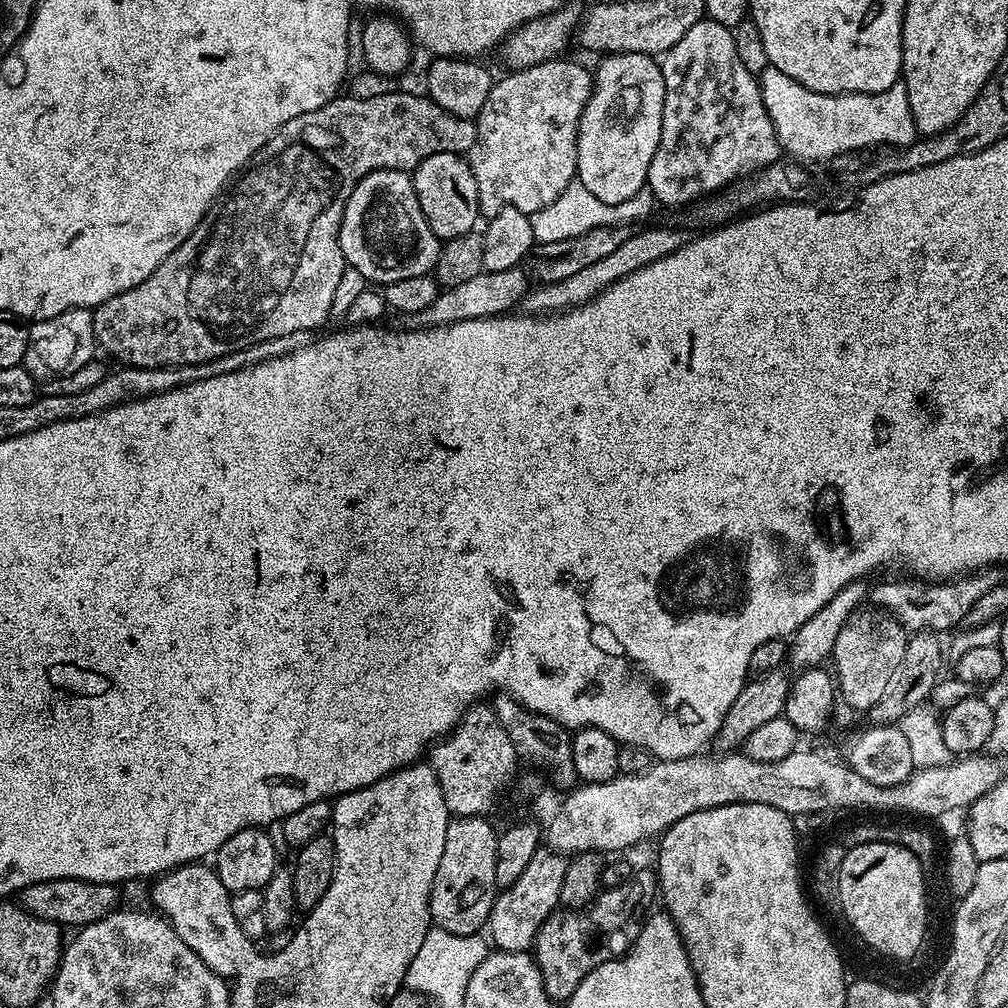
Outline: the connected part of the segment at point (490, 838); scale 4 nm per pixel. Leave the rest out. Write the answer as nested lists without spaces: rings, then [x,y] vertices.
[[[457,816],[449,819],[446,826],[446,846],[442,846],[442,859],[438,862],[438,874],[434,874],[428,903],[428,915],[435,927],[450,934],[474,936],[487,925],[492,904],[498,895],[498,885],[494,878],[497,835],[497,829],[492,829],[491,822],[484,816]]]

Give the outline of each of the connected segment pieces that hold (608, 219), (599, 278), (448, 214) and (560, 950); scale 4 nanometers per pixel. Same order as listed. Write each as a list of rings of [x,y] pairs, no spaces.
[[[573,182],[566,186],[566,190],[562,190],[562,194],[558,194],[558,198],[554,198],[554,202],[550,202],[550,206],[531,213],[534,238],[536,244],[545,244],[558,242],[562,238],[574,238],[578,234],[586,234],[595,228],[615,228],[618,224],[632,224],[643,216],[650,215],[652,208],[656,207],[656,195],[647,186],[638,190],[634,198],[626,198],[626,202],[611,204],[598,202],[598,198],[594,198],[594,194],[586,190],[586,186]]]
[[[646,228],[635,231],[630,238],[613,251],[608,257],[601,261],[594,262],[593,265],[586,266],[573,277],[564,278],[562,282],[543,284],[531,289],[522,301],[522,308],[525,313],[531,315],[554,314],[567,311],[570,308],[579,307],[588,300],[592,300],[602,290],[608,288],[616,281],[620,281],[626,274],[633,273],[634,270],[641,269],[658,258],[664,257],[674,250],[680,249],[686,242],[686,235],[676,228]]]
[[[454,152],[430,154],[430,158],[414,169],[411,177],[418,206],[422,206],[430,230],[440,241],[453,240],[477,227],[476,219],[482,216],[478,182],[474,182],[474,174],[463,155]]]
[[[617,883],[609,892],[601,891],[587,910],[557,910],[542,922],[534,941],[534,959],[542,974],[546,994],[550,994],[552,1000],[566,1002],[574,994],[578,982],[601,963],[602,956],[596,953],[596,939],[599,941],[605,930],[624,920],[620,912],[632,916],[628,904],[632,904],[632,888],[623,888]]]

